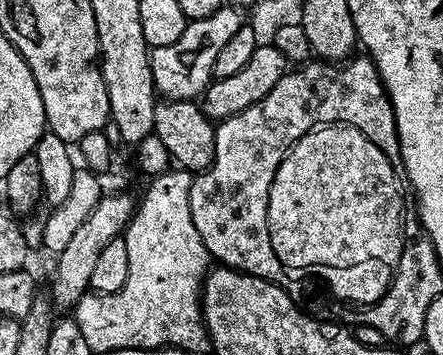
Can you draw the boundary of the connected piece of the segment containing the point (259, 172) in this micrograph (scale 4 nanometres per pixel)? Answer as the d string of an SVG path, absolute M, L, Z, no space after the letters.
M354 56L348 64L331 64L325 60L310 60L297 68L287 69L279 82L256 104L236 112L230 118L223 118L214 127L215 158L213 164L202 173L193 175L194 183L190 189L190 207L192 224L204 240L211 259L223 267L239 270L242 274L251 274L263 278L265 282L285 283L288 271L282 266L273 250L269 238L268 210L269 188L273 177L286 154L301 137L315 127L323 124L345 123L362 130L380 151L384 152L395 168L401 167L402 149L398 143L398 129L394 119L394 106L386 94L386 86L374 67L374 61L368 56Z

